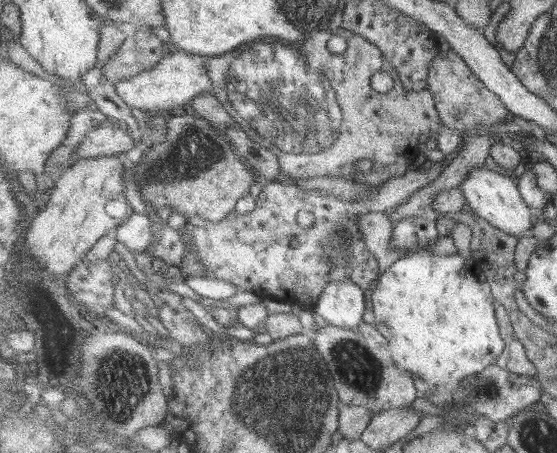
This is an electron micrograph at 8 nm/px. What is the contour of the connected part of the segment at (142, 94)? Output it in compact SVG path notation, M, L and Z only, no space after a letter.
M167 48L160 61L150 70L122 83L116 83L116 93L128 106L139 110L166 112L176 107L186 107L202 93L213 92L211 75L206 67L206 56Z

